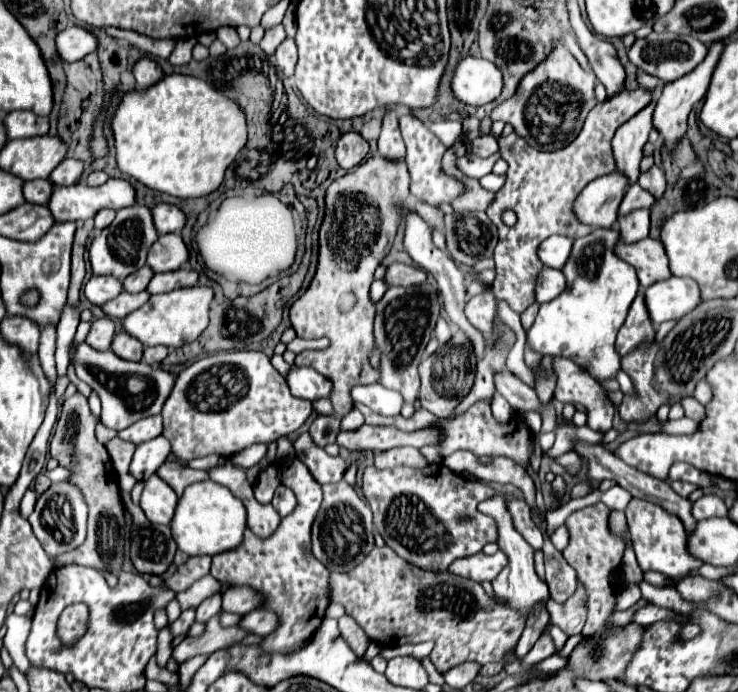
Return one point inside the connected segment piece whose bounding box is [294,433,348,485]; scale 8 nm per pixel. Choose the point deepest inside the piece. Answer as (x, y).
(326, 469)

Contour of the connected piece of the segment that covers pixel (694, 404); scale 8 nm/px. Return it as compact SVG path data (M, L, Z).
M686 397L686 399L682 399L680 403L682 403L684 411L686 411L686 417L690 417L690 419L694 419L694 421L702 421L702 419L704 419L706 409L704 409L704 405L700 405L694 397Z

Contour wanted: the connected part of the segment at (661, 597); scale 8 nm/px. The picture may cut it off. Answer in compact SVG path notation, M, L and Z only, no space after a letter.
M640 581L638 587L642 589L642 595L648 603L658 605L658 607L666 607L672 611L680 611L680 613L690 613L692 609L696 609L696 605L684 601L675 587L654 587L646 581Z

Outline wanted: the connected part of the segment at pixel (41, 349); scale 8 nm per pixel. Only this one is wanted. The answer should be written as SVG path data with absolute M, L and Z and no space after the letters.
M48 323L42 327L40 333L40 345L38 345L38 357L42 363L42 369L46 371L48 379L56 379L56 363L54 363L54 351L56 351L56 325Z

